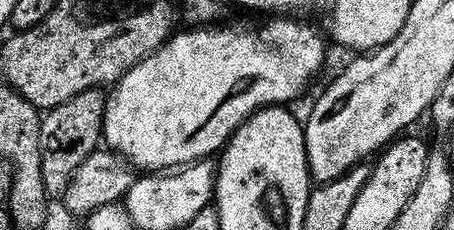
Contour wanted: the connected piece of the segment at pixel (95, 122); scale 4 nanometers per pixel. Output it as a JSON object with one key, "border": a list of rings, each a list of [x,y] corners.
{"border":[[[103,88],[87,89],[66,103],[47,110],[40,119],[40,158],[42,159],[42,183],[49,198],[59,198],[68,189],[72,176],[82,167],[91,153],[95,153],[102,141],[104,112],[108,98]]]}

